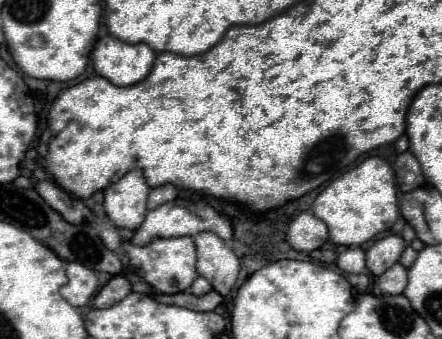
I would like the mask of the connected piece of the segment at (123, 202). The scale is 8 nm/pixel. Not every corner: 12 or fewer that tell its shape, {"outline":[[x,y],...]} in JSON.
{"outline":[[140,168],[104,190],[104,210],[120,230],[144,222],[150,186]]}

